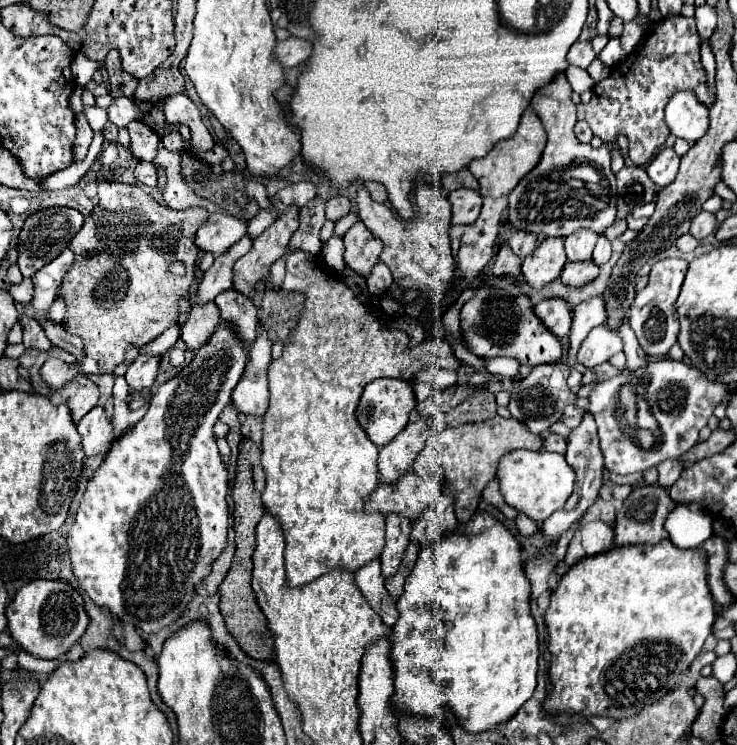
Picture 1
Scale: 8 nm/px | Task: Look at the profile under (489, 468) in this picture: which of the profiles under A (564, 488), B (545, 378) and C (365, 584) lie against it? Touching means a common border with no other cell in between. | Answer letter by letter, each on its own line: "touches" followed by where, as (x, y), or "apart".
A: touches (513, 451)
B: touches (526, 426)
C: apart

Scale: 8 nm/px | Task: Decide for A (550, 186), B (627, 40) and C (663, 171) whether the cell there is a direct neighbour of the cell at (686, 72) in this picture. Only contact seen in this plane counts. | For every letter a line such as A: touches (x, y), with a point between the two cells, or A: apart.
A: touches (576, 111)
B: touches (640, 43)
C: touches (653, 157)

